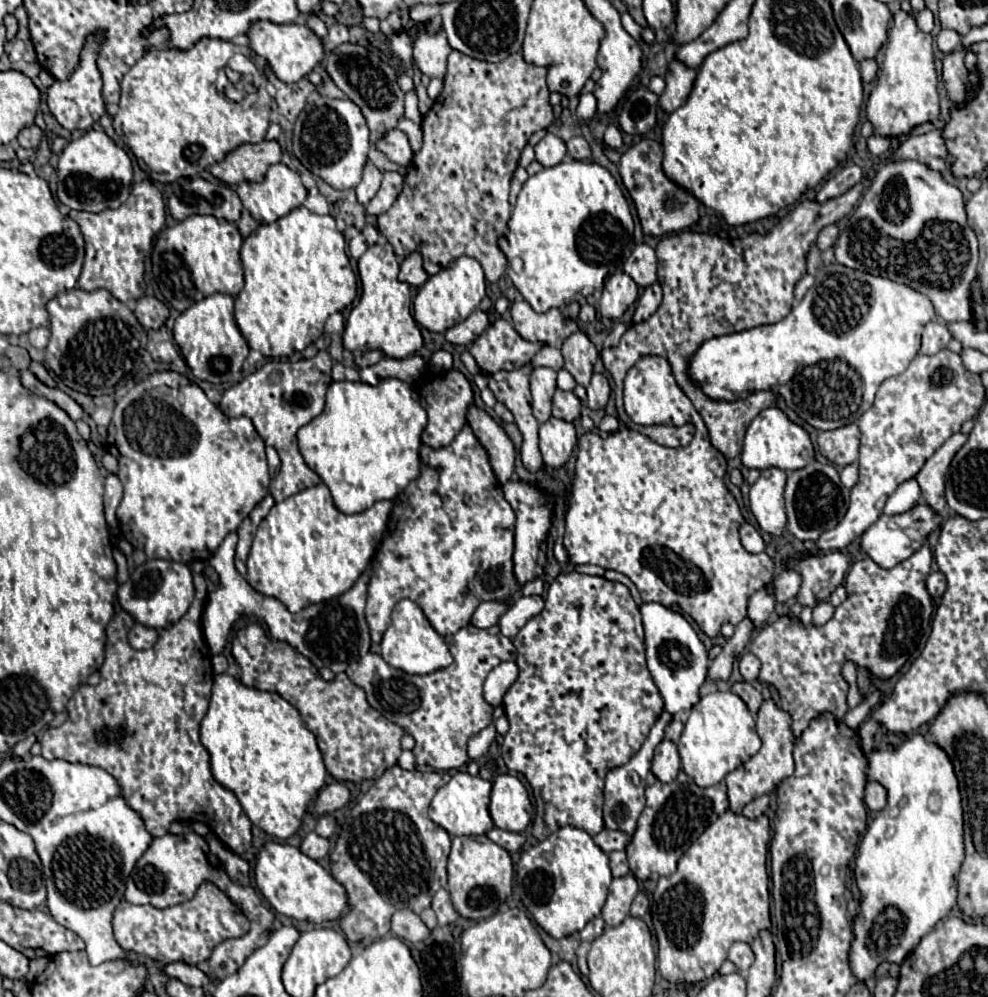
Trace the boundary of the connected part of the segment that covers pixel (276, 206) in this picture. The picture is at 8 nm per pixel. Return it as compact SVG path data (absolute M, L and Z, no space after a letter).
M277 163L277 165L271 165L265 179L259 181L259 183L239 183L237 185L237 195L241 197L241 203L243 207L251 213L251 217L255 217L255 221L259 223L273 223L277 221L279 217L287 215L291 209L295 207L301 207L305 197L307 197L307 189L303 187L301 183L301 177L297 171L291 171L287 165L283 163Z

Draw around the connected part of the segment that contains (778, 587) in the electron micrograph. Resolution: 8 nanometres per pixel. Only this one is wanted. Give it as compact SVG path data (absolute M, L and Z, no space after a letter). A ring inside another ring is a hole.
M781 571L773 577L771 585L775 589L775 601L785 603L797 595L797 591L801 587L801 577L799 577L799 573L793 573L793 571Z

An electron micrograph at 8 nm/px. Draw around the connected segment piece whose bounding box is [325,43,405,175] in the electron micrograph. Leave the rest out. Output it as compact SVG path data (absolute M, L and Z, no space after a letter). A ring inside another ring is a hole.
M343 43L339 47L335 47L327 57L325 57L325 69L329 73L329 77L335 81L335 85L347 95L347 99L355 101L355 105L359 105L369 131L371 131L371 149L369 149L369 159L371 163L379 169L379 171L397 171L401 175L405 175L405 167L391 163L381 151L375 149L375 143L389 131L395 129L397 119L403 117L403 91L397 85L397 73L395 69L381 59L381 55L377 51L371 51L367 47L361 45L353 45L353 43Z

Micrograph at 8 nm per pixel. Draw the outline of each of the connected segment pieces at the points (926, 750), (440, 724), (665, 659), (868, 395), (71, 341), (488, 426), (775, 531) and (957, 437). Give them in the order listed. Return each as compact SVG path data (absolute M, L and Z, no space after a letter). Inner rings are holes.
M913 735L897 751L873 751L873 753L869 753L867 777L869 777L869 781L881 783L887 789L889 799L887 799L887 807L871 821L865 837L861 839L861 845L859 845L859 851L857 851L857 857L855 857L855 863L857 863L855 877L857 877L857 885L861 889L863 901L861 901L859 917L855 919L855 929L853 929L855 939L851 941L849 961L851 961L853 973L859 981L865 981L867 977L871 977L875 973L877 965L883 963L883 961L901 963L915 949L915 945L921 941L921 937L927 935L935 927L937 921L947 917L947 913L953 909L953 905L957 901L957 873L959 873L959 867L961 867L963 857L965 857L965 853L963 853L963 807L961 807L961 795L959 795L959 781L955 777L951 759L947 757L947 753L943 753L943 749L939 749L939 745L935 745L933 741L927 741L923 735Z
M467 625L455 635L449 635L447 645L453 663L429 675L409 675L401 669L389 667L381 655L367 653L347 667L347 677L363 687L373 709L381 711L389 721L403 727L415 737L415 759L421 769L449 771L463 767L467 757L467 741L493 721L493 707L483 699L483 681L487 673L503 661L515 661L515 645L501 635L499 627L477 629ZM365 671L365 673L359 673Z
M643 603L639 611L645 627L647 667L665 701L665 711L675 715L679 711L691 709L699 701L699 689L707 677L709 655L705 645L681 613L667 609L661 603Z
M831 263L817 271L815 285L785 319L705 341L691 357L689 377L703 387L707 397L719 401L743 399L763 389L775 391L783 395L787 405L815 429L837 429L859 421L859 417L873 405L879 385L887 377L901 375L907 369L919 353L921 333L927 321L937 321L937 315L929 297L923 297L923 293L885 277Z
M71 289L69 295L77 297L77 307L59 305L59 297L47 303L51 317L51 339L45 349L45 361L49 369L73 391L93 397L113 395L121 381L125 387L131 387L143 367L141 357L147 345L147 335L133 311L105 289Z
M469 407L467 423L471 425L475 437L487 449L491 467L499 479L499 483L507 483L515 471L515 447L503 427L499 427L491 415L487 415L479 407Z
M775 467L763 469L759 479L750 487L749 509L753 511L761 529L771 535L781 535L787 523L783 489L785 471Z
M953 433L935 453L933 457L927 459L927 463L923 465L923 469L915 475L921 491L923 491L923 501L927 505L931 505L931 509L935 509L935 513L943 513L947 503L945 503L945 473L949 469L949 463L953 459L953 455L965 445L969 435L965 433Z

